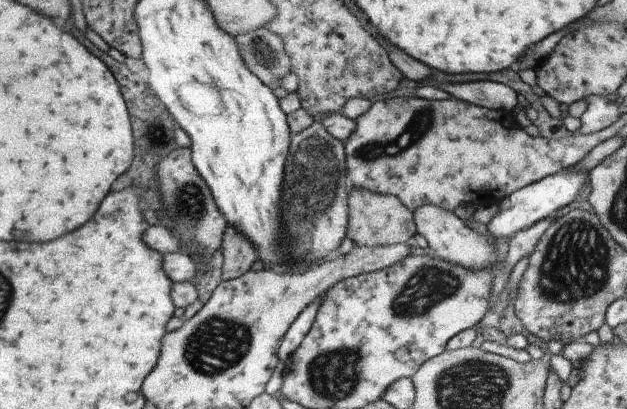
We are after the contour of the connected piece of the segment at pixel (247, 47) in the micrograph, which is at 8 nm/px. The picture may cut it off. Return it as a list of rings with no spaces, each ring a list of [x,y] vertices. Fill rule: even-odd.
[[[268,28],[235,35],[245,64],[272,91],[282,85],[282,77],[292,70],[282,38]]]

